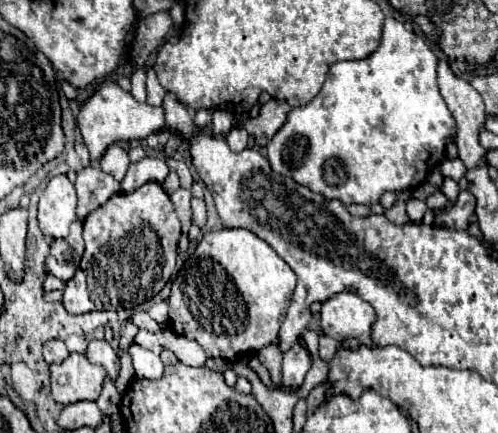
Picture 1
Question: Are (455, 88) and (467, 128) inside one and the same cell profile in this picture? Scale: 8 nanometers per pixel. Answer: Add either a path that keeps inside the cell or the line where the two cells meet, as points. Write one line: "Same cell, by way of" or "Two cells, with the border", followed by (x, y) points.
Same cell, by way of (468, 123)

